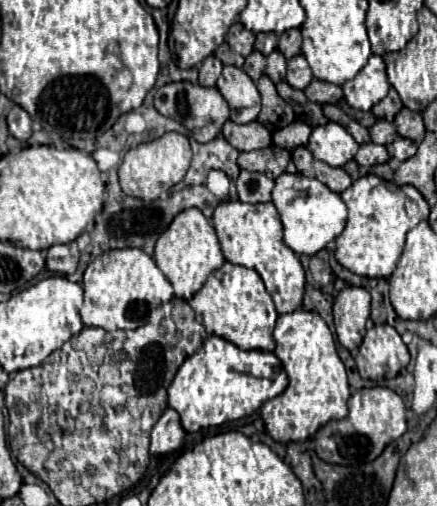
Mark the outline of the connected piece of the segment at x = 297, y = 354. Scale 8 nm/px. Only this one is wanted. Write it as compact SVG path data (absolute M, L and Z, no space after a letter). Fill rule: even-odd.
M295 310L277 318L275 330L275 356L283 362L289 376L289 386L273 400L265 402L261 416L269 436L277 442L297 442L311 438L325 422L345 418L349 382L347 370L341 362L333 334L317 312Z

